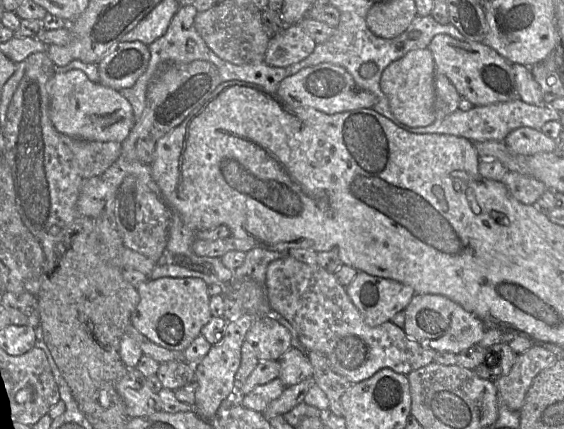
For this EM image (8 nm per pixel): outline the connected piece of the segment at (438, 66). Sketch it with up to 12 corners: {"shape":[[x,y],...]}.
{"shape":[[435,35],[435,73],[485,106],[520,99],[512,64],[483,42]]}

